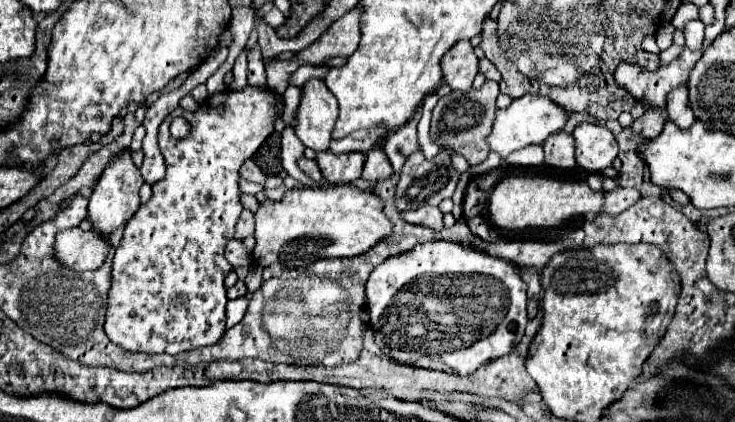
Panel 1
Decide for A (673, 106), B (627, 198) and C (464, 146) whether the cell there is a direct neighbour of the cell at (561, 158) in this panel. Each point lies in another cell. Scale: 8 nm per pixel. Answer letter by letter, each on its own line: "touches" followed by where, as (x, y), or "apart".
A: apart
B: apart
C: apart

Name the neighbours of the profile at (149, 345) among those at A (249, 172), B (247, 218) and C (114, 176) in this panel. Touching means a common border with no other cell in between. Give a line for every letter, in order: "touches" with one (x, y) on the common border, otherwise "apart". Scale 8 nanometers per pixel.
A: touches (241, 166)
B: touches (236, 223)
C: touches (133, 214)

